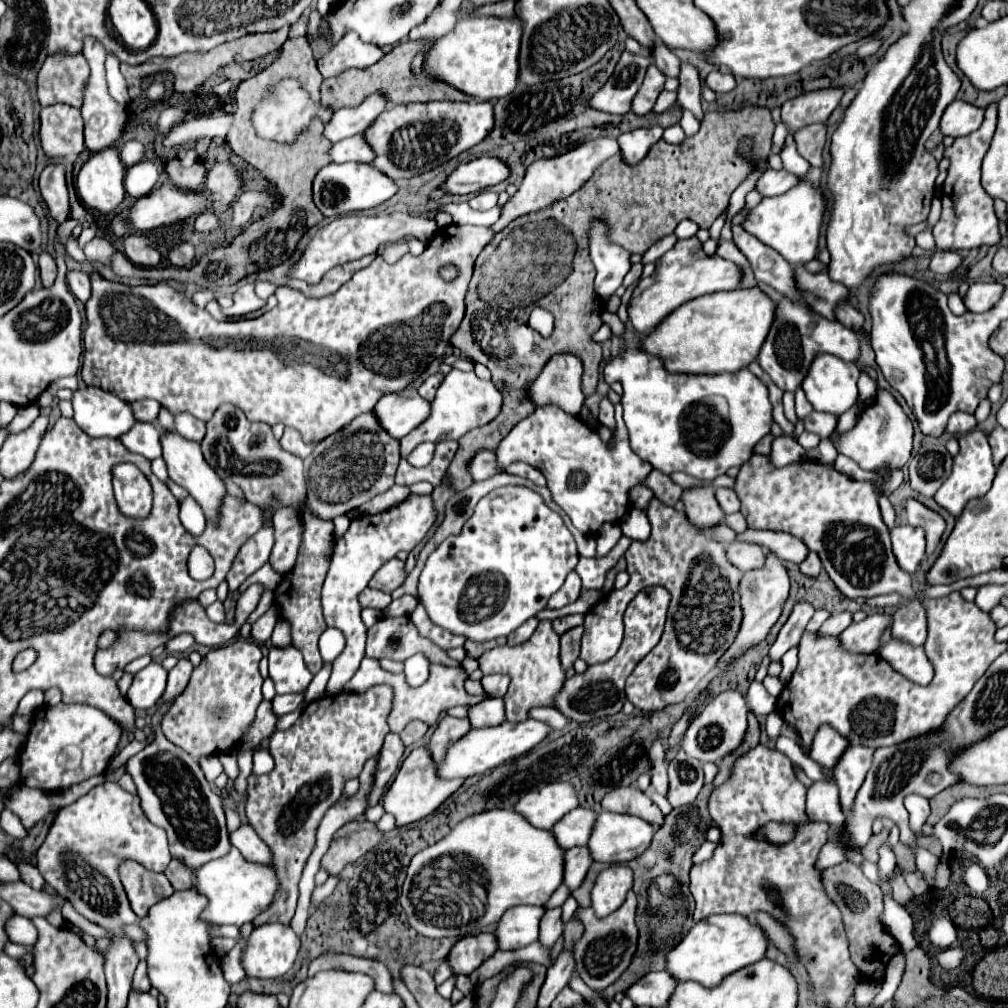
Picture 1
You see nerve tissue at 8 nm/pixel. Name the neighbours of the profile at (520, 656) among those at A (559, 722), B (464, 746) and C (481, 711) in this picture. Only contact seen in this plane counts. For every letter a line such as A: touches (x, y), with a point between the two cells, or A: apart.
A: touches (539, 707)
B: touches (517, 721)
C: touches (503, 708)

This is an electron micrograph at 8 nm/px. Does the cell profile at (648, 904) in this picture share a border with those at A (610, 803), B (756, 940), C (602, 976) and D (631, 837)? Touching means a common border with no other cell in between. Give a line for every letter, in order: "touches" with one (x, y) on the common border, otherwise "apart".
A: touches (663, 823)
B: touches (679, 940)
C: touches (637, 941)
D: touches (645, 850)

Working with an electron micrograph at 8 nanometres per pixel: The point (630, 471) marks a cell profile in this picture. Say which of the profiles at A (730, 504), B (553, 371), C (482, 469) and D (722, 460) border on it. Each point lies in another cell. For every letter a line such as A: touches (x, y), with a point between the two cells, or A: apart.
A: apart
B: touches (559, 407)
C: touches (497, 462)
D: touches (635, 452)

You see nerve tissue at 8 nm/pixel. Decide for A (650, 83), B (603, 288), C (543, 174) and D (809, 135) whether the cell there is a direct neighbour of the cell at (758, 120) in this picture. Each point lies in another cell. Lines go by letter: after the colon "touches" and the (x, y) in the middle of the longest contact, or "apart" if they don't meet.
A: apart
B: touches (588, 251)
C: touches (572, 191)
D: apart

